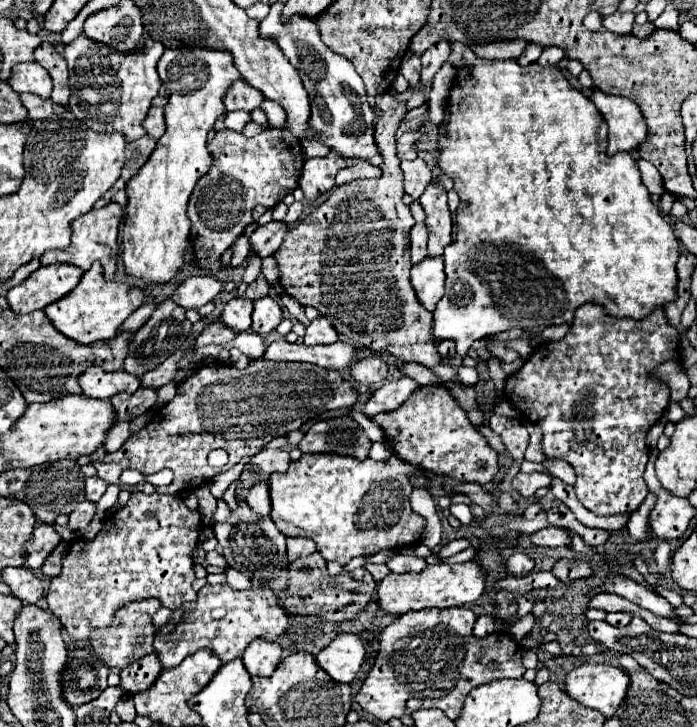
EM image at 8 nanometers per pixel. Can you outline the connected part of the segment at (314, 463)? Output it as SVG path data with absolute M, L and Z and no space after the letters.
M304 454L300 460L292 462L288 472L272 474L268 480L272 512L270 518L278 526L284 536L306 536L312 538L318 546L318 552L324 560L336 560L346 564L354 556L376 554L380 550L396 550L406 548L420 542L426 520L418 516L410 508L410 492L412 484L406 478L406 472L414 468L406 464L396 454L386 462L376 462L372 458L356 460L352 456L336 456L336 454Z

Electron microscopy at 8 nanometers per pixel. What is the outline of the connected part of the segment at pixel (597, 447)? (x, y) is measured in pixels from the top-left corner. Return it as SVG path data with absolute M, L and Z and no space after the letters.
M584 304L576 310L572 328L562 340L540 344L524 366L510 374L504 386L508 402L524 414L526 420L538 424L544 432L542 448L548 458L562 458L576 470L576 496L594 514L620 514L634 512L640 500L648 496L642 478L648 462L646 434L662 418L670 404L668 388L654 378L656 366L680 356L678 332L668 324L664 310L656 308L644 320L606 316L604 308Z

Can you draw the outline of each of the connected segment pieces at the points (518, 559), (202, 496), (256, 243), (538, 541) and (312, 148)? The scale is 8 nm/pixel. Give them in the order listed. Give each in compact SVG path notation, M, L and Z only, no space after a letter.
M514 552L506 560L506 570L508 574L514 574L514 576L526 576L532 568L534 568L534 560L524 552Z
M206 484L200 486L200 488L196 488L194 492L196 492L198 502L200 502L198 504L198 512L200 512L202 520L204 520L204 526L210 526L212 524L212 514L216 510L216 498L210 494L210 490L208 490Z
M268 222L264 226L258 226L254 230L254 234L248 238L250 252L254 252L260 258L272 256L276 252L276 248L282 244L288 230L290 228L284 226L284 222Z
M548 526L544 530L538 530L530 536L534 546L542 546L542 548L556 548L556 546L566 546L568 544L568 532L564 528L556 528L556 526Z
M305 140L301 141L302 152L304 151L304 157L306 159L313 157L322 157L330 152L330 149L316 140Z

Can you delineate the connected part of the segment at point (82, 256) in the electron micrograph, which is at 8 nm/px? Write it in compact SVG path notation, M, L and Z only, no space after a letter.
M110 202L100 210L92 208L90 212L86 212L84 216L80 216L72 222L72 244L64 250L44 252L40 262L44 266L48 266L48 264L72 264L72 266L82 268L84 272L90 270L92 262L100 262L104 268L104 278L112 280L114 272L116 272L116 258L118 258L118 242L116 240L118 240L118 226L120 226L122 214L124 214L122 206L116 202Z

